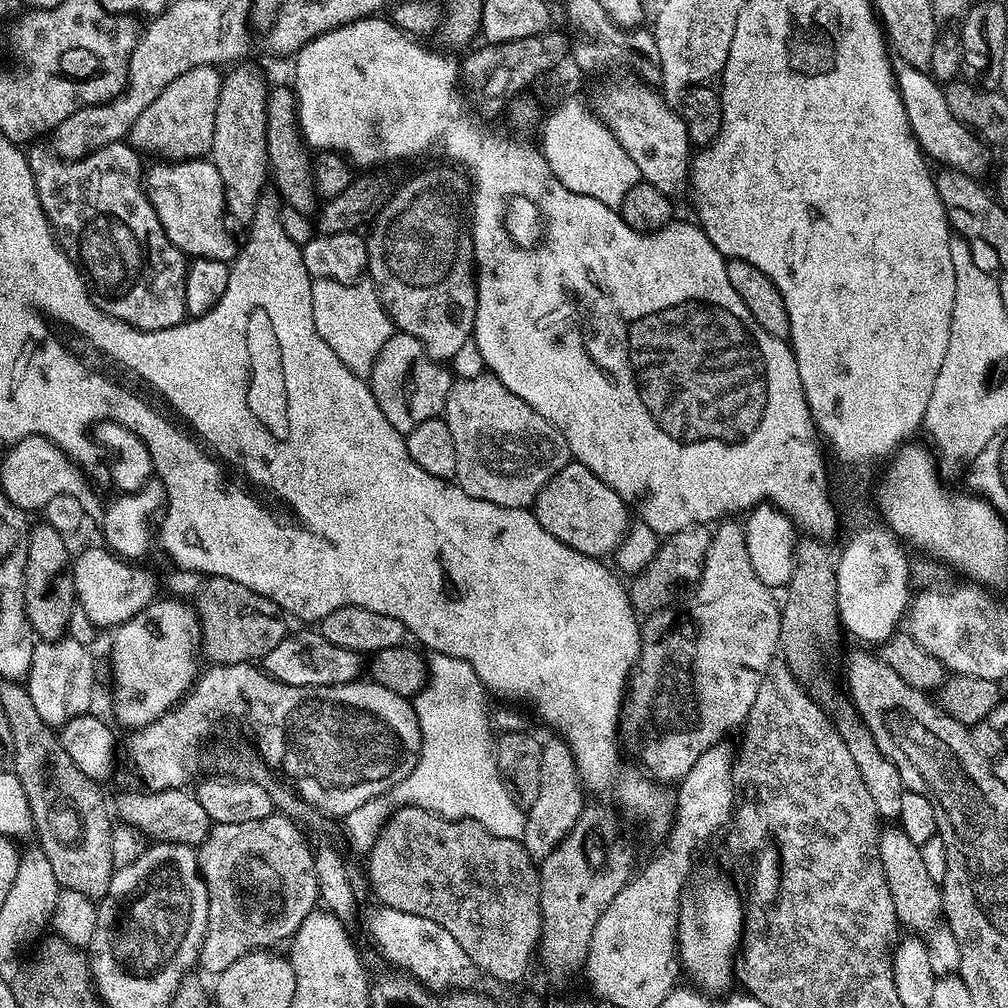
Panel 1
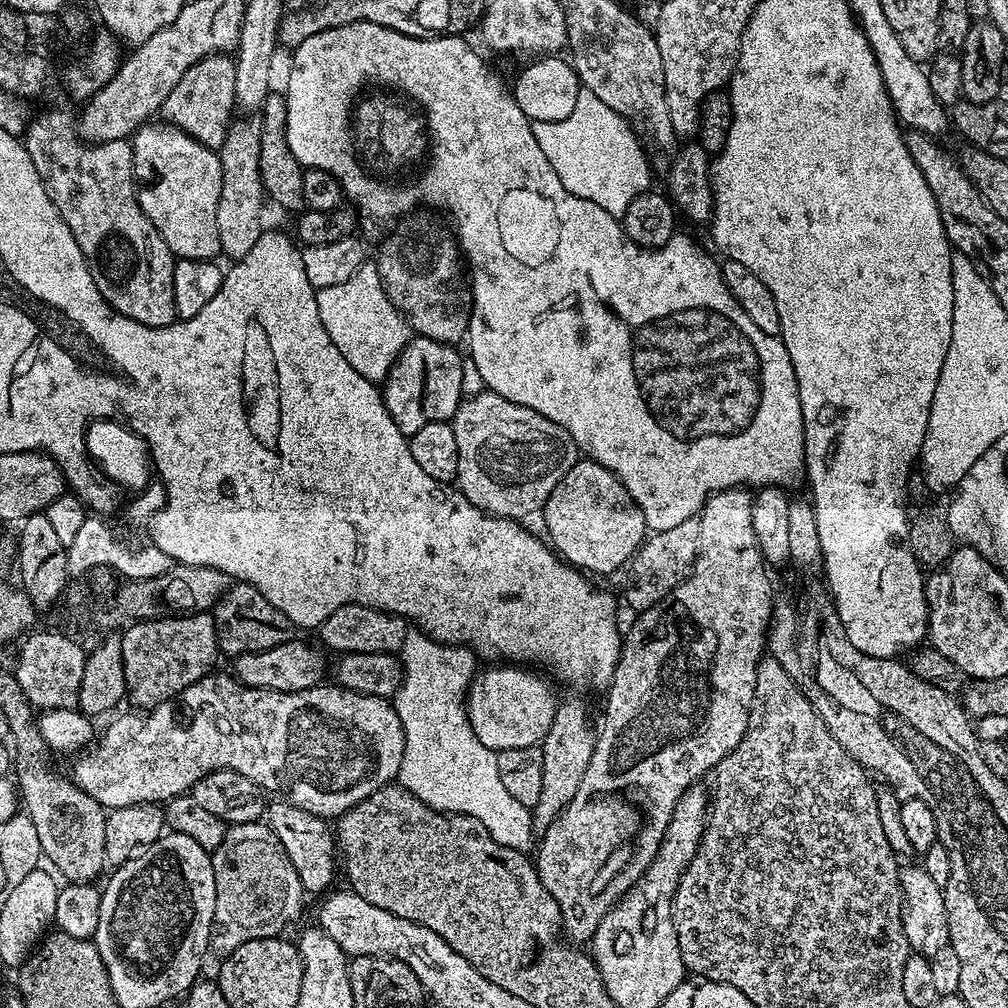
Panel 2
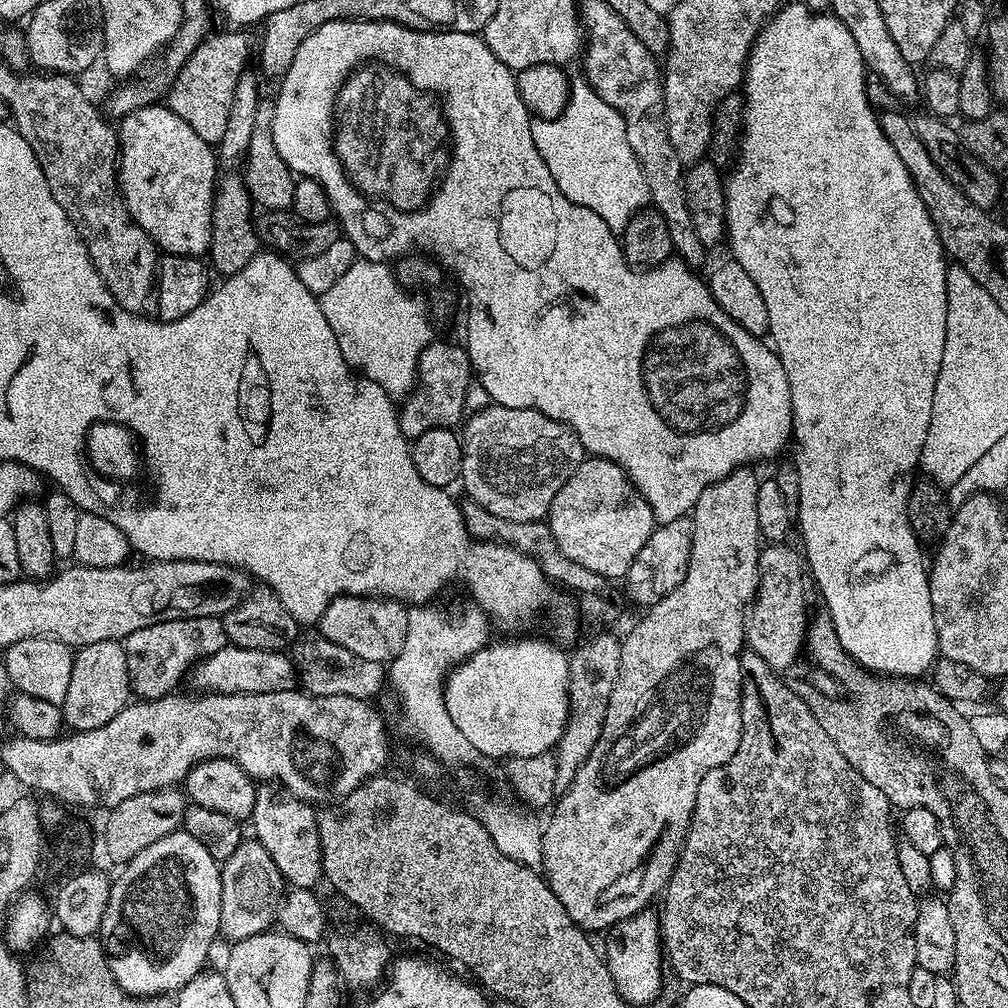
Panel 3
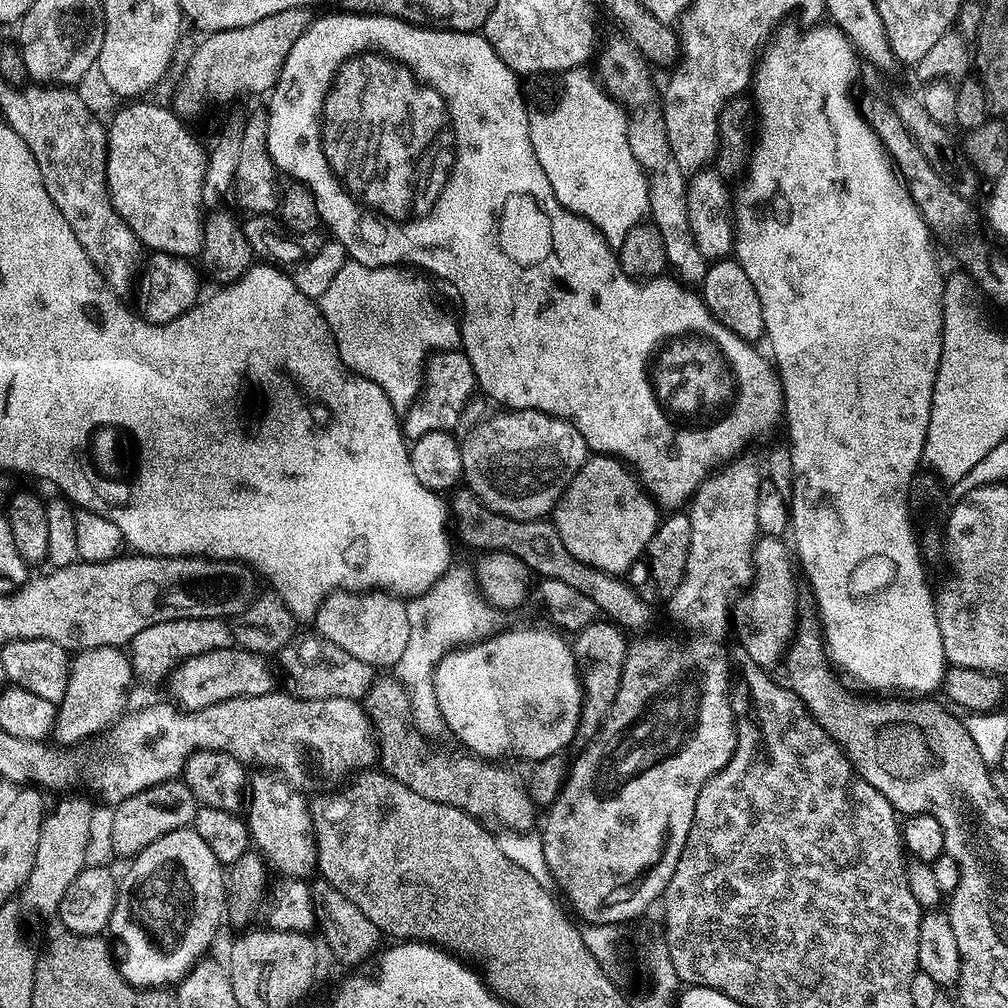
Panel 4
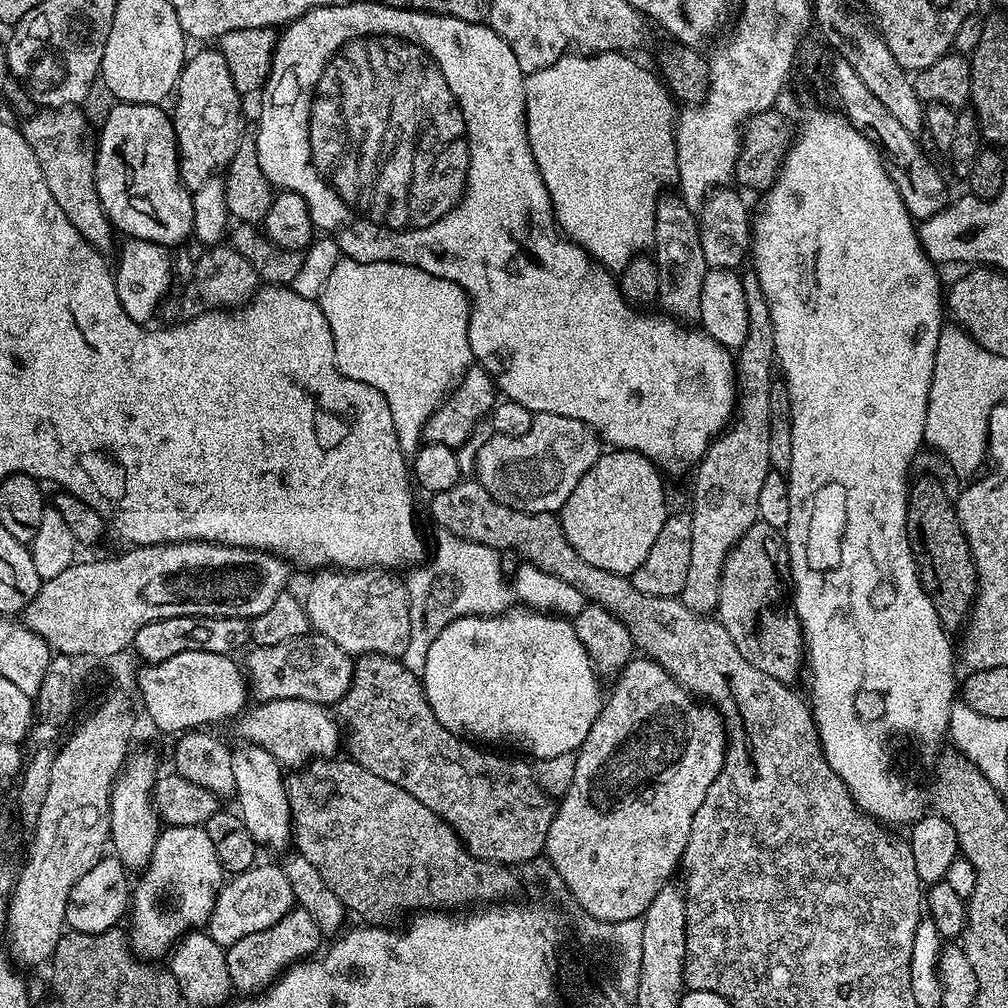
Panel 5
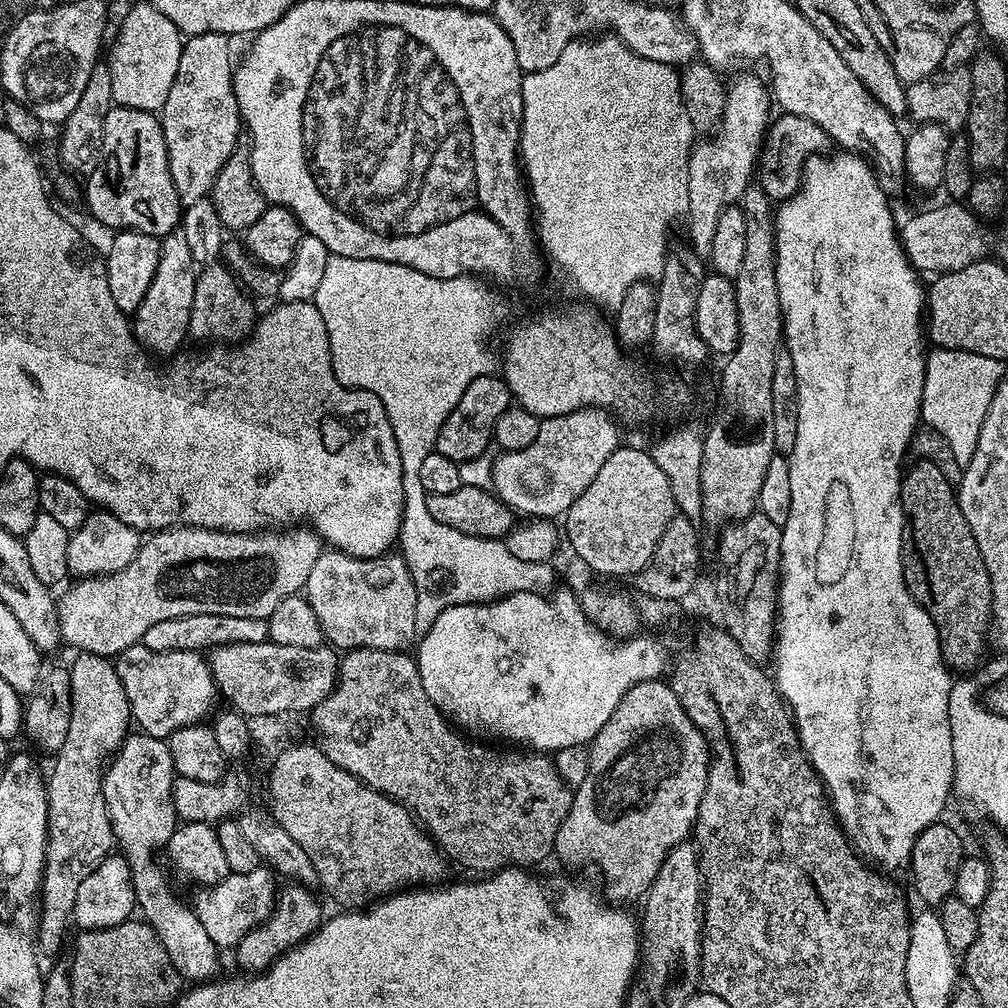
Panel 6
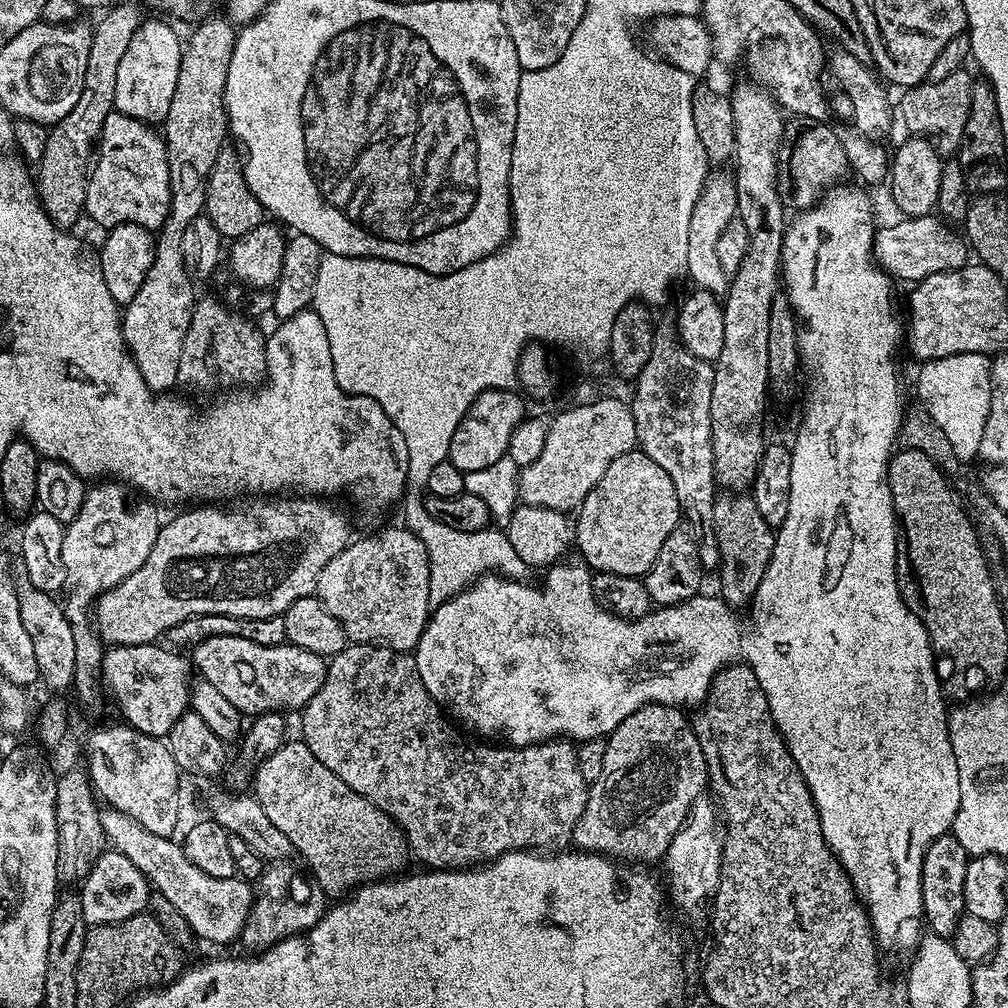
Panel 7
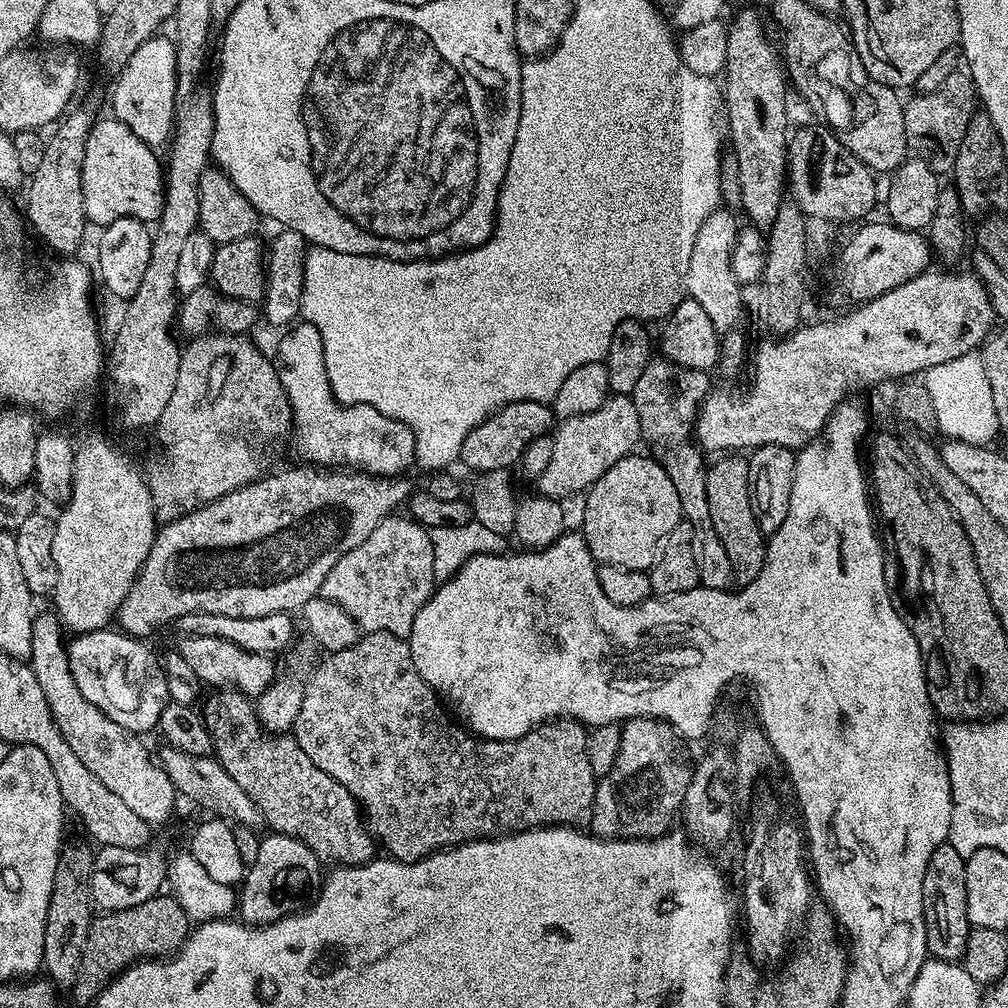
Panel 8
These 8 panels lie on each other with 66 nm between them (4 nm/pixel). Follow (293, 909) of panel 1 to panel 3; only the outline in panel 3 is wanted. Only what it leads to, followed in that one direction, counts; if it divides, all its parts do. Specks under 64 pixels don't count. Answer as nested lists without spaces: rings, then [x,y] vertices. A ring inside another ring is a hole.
[[[222,864],[222,914],[220,930],[235,942],[269,931],[279,919],[286,890],[284,876],[274,864]]]

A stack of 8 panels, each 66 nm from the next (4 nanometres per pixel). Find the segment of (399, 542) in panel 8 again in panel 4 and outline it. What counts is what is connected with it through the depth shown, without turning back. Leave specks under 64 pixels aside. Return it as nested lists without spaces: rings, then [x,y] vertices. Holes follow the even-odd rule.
[[[365,590],[362,592],[331,592],[321,602],[314,621],[315,631],[324,636],[334,646],[342,646],[354,658],[362,658],[373,670],[388,670],[402,658],[406,650],[406,641],[410,639],[410,618],[406,618],[407,603],[401,597],[388,590]]]

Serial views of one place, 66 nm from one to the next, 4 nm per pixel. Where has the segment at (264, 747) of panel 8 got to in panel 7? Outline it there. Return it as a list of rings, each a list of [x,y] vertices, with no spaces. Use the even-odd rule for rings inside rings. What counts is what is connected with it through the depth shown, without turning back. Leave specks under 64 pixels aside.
[[[303,742],[281,744],[280,749],[254,769],[251,787],[257,802],[266,810],[267,817],[286,834],[298,856],[300,852],[301,858],[309,864],[307,867],[311,879],[329,897],[340,898],[361,884],[371,884],[373,880],[391,877],[399,873],[403,869],[400,867],[410,860],[408,841],[396,821],[391,820],[381,808],[374,806],[374,802],[350,790],[350,786],[346,786],[346,782],[342,782],[334,770],[326,770],[326,766],[322,766],[322,762],[310,754]]]

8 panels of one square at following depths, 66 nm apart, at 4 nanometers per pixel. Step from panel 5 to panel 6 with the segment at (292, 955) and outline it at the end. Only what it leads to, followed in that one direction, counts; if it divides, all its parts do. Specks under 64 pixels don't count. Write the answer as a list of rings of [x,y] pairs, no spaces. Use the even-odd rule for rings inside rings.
[[[292,882],[289,888],[281,887],[276,898],[276,907],[272,909],[272,915],[263,924],[252,928],[240,939],[240,943],[234,949],[236,960],[241,964],[243,971],[255,974],[269,968],[282,953],[300,944],[319,930],[322,923],[320,916],[320,904],[316,896],[307,887]]]

